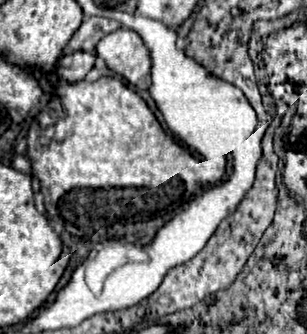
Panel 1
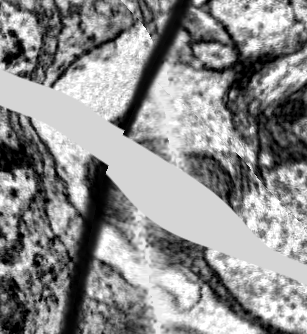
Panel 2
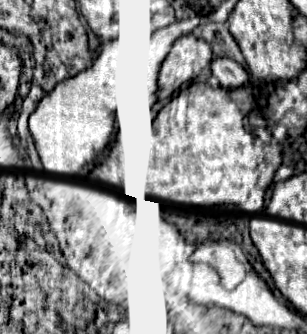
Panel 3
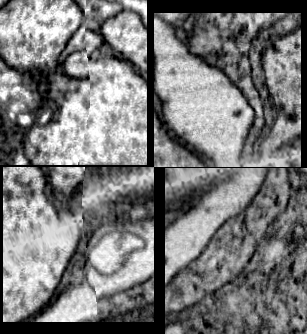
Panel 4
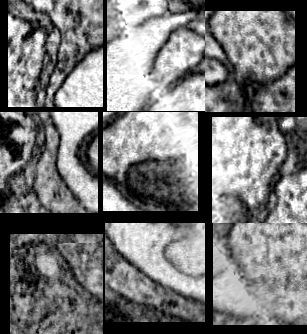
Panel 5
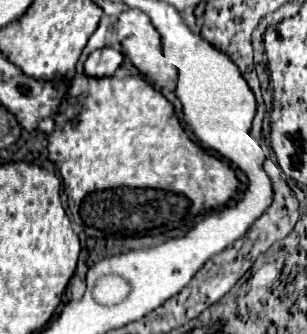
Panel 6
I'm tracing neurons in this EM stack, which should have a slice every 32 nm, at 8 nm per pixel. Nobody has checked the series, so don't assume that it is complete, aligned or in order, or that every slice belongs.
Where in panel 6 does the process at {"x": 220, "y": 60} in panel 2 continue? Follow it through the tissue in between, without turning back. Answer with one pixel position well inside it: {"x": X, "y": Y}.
{"x": 102, "y": 63}

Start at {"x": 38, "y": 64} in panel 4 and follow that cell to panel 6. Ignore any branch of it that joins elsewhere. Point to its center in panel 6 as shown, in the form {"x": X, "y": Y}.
{"x": 46, "y": 43}

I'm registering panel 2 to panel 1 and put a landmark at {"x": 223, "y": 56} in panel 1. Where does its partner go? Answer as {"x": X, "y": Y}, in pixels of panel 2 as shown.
{"x": 96, "y": 26}

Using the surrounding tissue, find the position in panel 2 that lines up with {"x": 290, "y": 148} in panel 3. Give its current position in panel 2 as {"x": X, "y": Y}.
{"x": 264, "y": 128}

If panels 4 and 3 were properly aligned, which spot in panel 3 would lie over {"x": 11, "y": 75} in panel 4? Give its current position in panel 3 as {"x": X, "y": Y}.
{"x": 294, "y": 87}

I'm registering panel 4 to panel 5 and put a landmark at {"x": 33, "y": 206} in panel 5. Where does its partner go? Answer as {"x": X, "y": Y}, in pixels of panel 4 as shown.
{"x": 293, "y": 210}

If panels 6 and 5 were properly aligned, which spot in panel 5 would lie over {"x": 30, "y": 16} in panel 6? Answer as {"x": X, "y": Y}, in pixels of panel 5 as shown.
{"x": 276, "y": 15}

